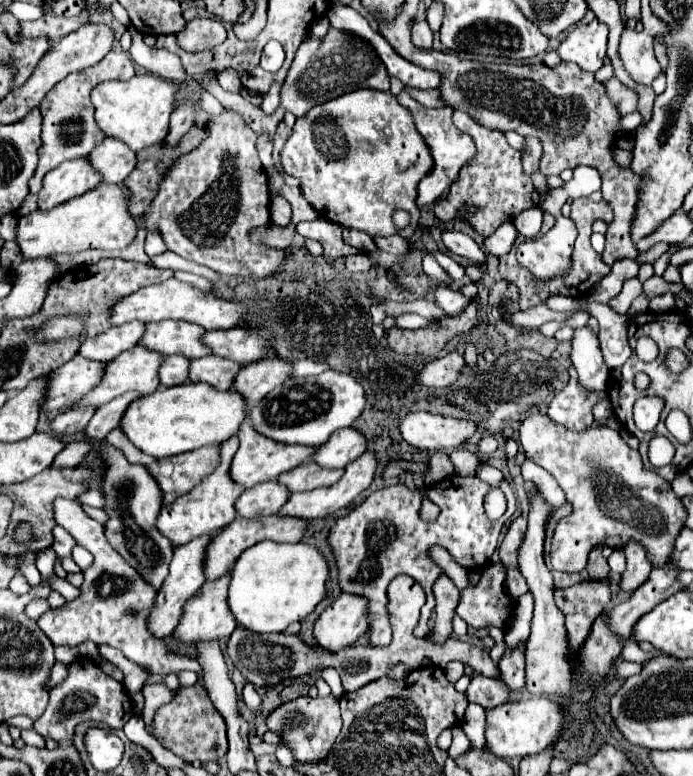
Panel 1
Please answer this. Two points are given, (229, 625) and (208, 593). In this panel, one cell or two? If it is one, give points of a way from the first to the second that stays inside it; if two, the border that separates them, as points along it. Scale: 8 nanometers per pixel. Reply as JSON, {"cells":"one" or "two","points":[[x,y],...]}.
{"cells":"one","points":[[209,615]]}

